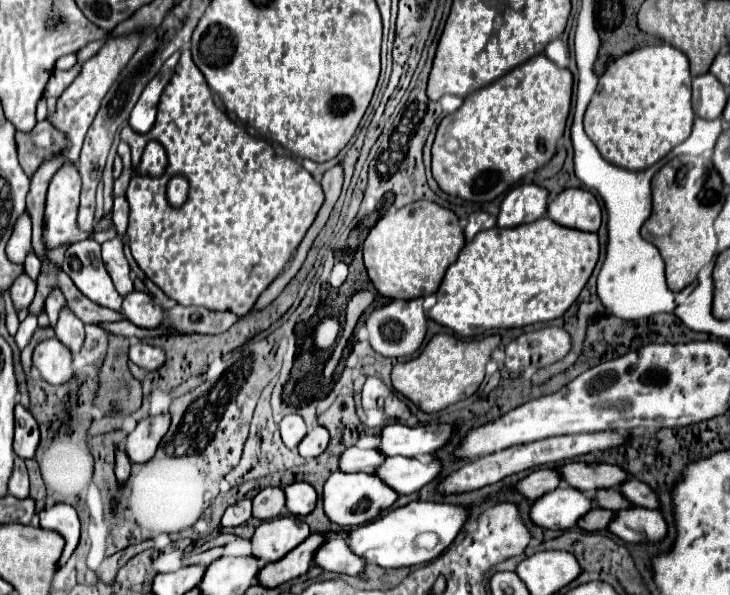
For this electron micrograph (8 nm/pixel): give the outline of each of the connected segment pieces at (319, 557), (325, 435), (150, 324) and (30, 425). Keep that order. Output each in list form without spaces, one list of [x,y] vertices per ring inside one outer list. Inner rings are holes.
[[[331,536],[327,538],[313,554],[313,564],[317,564],[321,570],[329,570],[329,572],[337,572],[337,574],[349,574],[349,576],[357,576],[365,562],[359,560],[359,556],[355,556],[349,548],[343,536]]]
[[[315,426],[313,430],[307,432],[307,436],[299,442],[297,452],[303,458],[315,458],[319,456],[319,452],[323,452],[329,444],[329,432],[323,426]]]
[[[131,292],[123,300],[121,312],[135,326],[147,328],[147,330],[159,328],[163,324],[163,320],[165,320],[163,308],[159,304],[155,304],[153,298],[149,294],[145,294],[145,292]]]
[[[21,404],[15,406],[15,442],[13,450],[19,458],[29,460],[35,456],[39,444],[39,428],[35,418]]]

